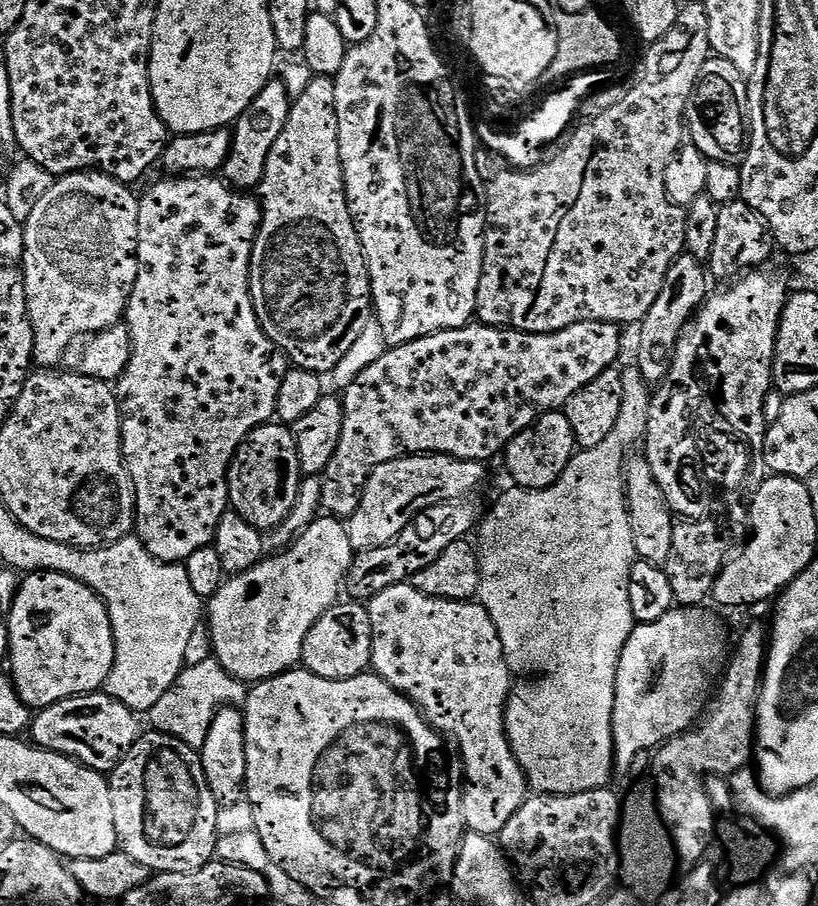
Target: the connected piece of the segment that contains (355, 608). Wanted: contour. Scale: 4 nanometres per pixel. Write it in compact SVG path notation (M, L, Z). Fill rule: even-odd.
M336 603L310 630L304 639L302 654L303 667L314 673L318 678L345 680L361 676L369 671L372 662L372 631L368 609L361 604Z

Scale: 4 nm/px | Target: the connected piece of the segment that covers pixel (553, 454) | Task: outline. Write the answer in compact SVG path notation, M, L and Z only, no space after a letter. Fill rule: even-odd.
M563 410L547 412L537 418L536 423L531 428L522 430L514 439L510 441L507 448L502 453L502 461L508 467L508 472L512 475L512 484L518 488L549 488L560 475L566 470L572 457L576 455L578 445L574 438L574 430L570 430L570 422L566 418Z

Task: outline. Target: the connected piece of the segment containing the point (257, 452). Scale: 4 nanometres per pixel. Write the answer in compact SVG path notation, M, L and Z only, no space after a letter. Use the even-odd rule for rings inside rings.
M279 422L260 424L250 434L236 445L227 461L228 469L228 502L231 511L234 511L250 526L259 528L261 533L268 534L271 528L276 528L292 512L296 504L296 495L300 492L302 473L296 454L296 440L292 437L291 427Z

